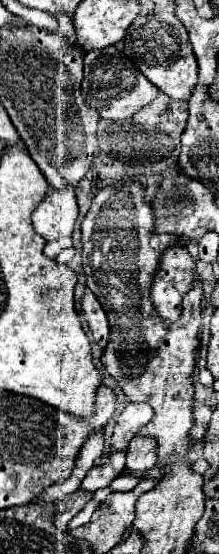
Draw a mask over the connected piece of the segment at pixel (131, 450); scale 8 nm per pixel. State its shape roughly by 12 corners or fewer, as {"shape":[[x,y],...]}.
{"shape":[[133,437],[127,469],[147,471],[157,463],[157,441]]}

